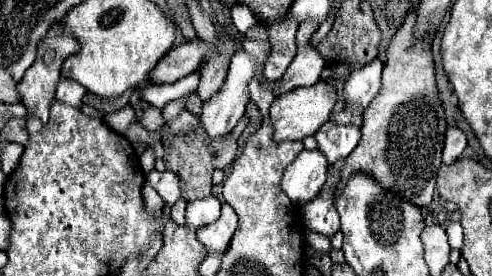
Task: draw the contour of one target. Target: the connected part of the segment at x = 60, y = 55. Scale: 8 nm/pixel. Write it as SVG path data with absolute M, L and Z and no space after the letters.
M53 24L49 28L49 32L45 34L45 38L39 42L37 46L37 58L35 62L31 64L31 68L25 72L23 80L17 84L17 90L21 92L23 96L23 104L37 116L43 120L43 124L47 124L49 120L49 108L51 108L51 102L55 98L55 88L59 84L59 78L61 78L61 66L65 62L65 58L77 54L81 48L81 44L63 30L63 24Z

